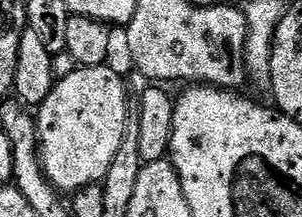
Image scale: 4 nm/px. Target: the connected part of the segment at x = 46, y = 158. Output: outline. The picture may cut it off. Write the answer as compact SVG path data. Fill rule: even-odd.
M109 65L84 66L72 72L72 76L57 79L50 95L37 107L38 154L42 158L46 179L59 192L83 190L86 186L101 183L108 176L108 168L112 168L112 160L116 160L116 152L120 152L130 107L121 76L110 69Z

